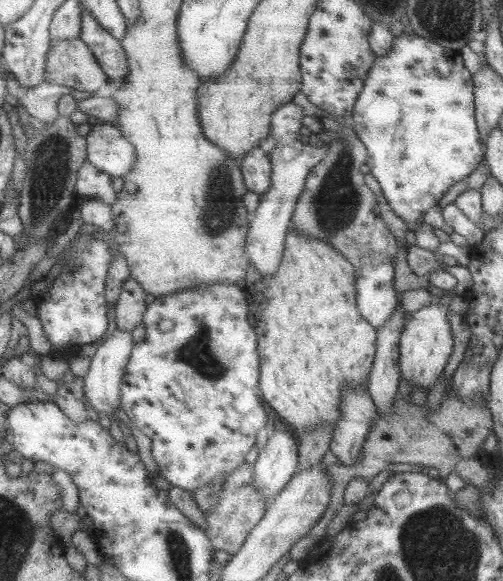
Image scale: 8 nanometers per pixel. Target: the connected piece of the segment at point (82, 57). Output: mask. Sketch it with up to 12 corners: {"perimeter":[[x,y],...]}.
{"perimeter":[[81,38],[52,43],[47,81],[96,95],[111,82]]}

